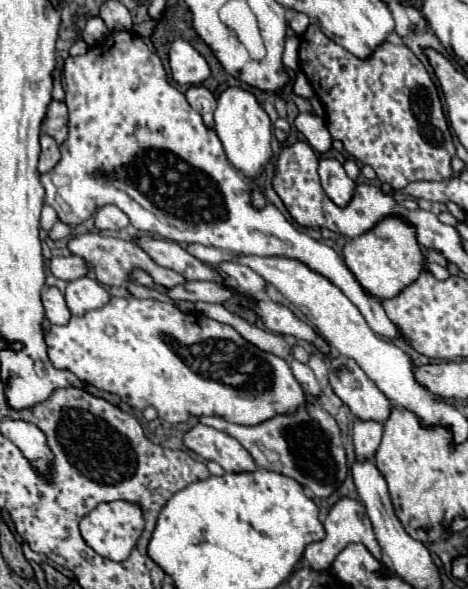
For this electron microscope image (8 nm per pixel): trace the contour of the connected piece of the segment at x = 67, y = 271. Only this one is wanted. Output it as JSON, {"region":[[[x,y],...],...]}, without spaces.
{"region":[[[55,256],[51,258],[51,272],[53,276],[65,280],[65,282],[71,282],[71,280],[77,280],[81,276],[87,276],[89,274],[89,266],[83,258],[79,256]]]}

